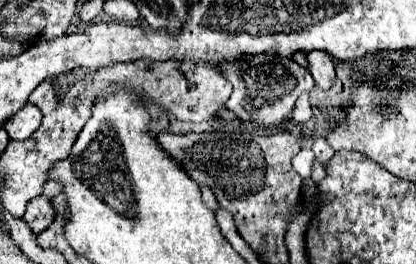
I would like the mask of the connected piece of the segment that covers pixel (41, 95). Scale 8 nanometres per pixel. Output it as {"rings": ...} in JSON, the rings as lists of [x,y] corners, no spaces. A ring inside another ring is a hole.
{"rings":[[[46,81],[46,83],[40,83],[40,85],[30,93],[28,103],[36,105],[36,107],[38,107],[38,109],[42,109],[44,113],[50,113],[50,111],[56,107],[56,101],[54,101],[52,97],[54,97],[52,81]]]}

